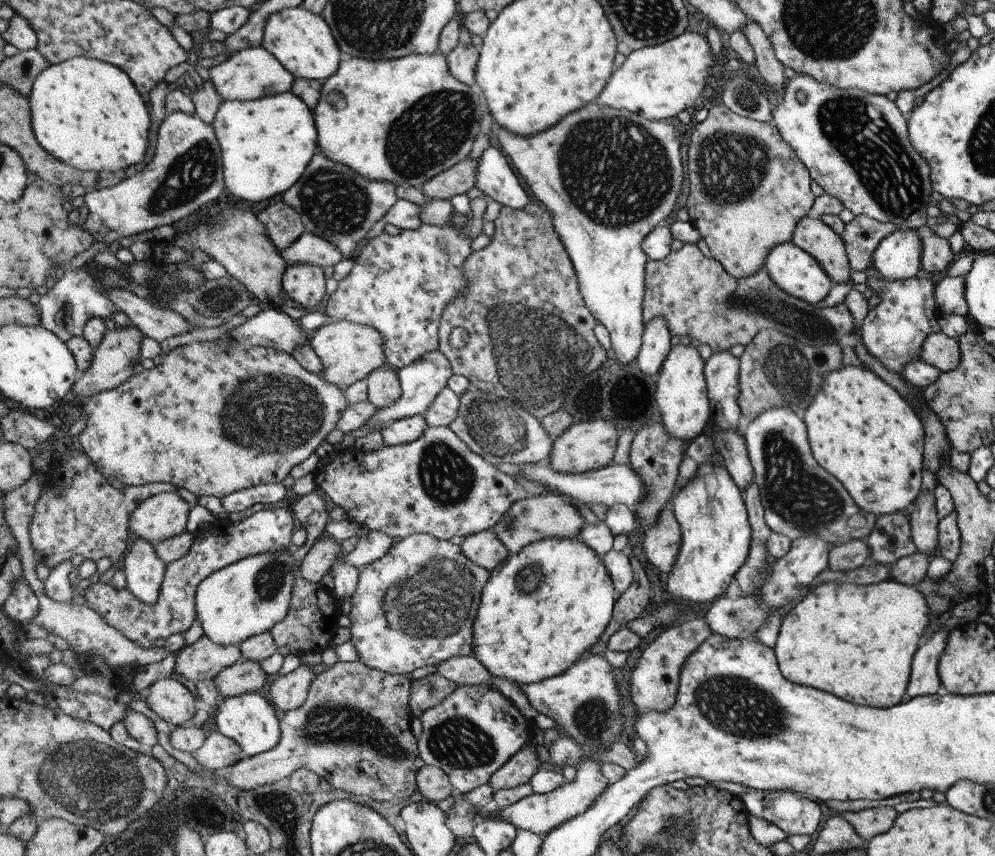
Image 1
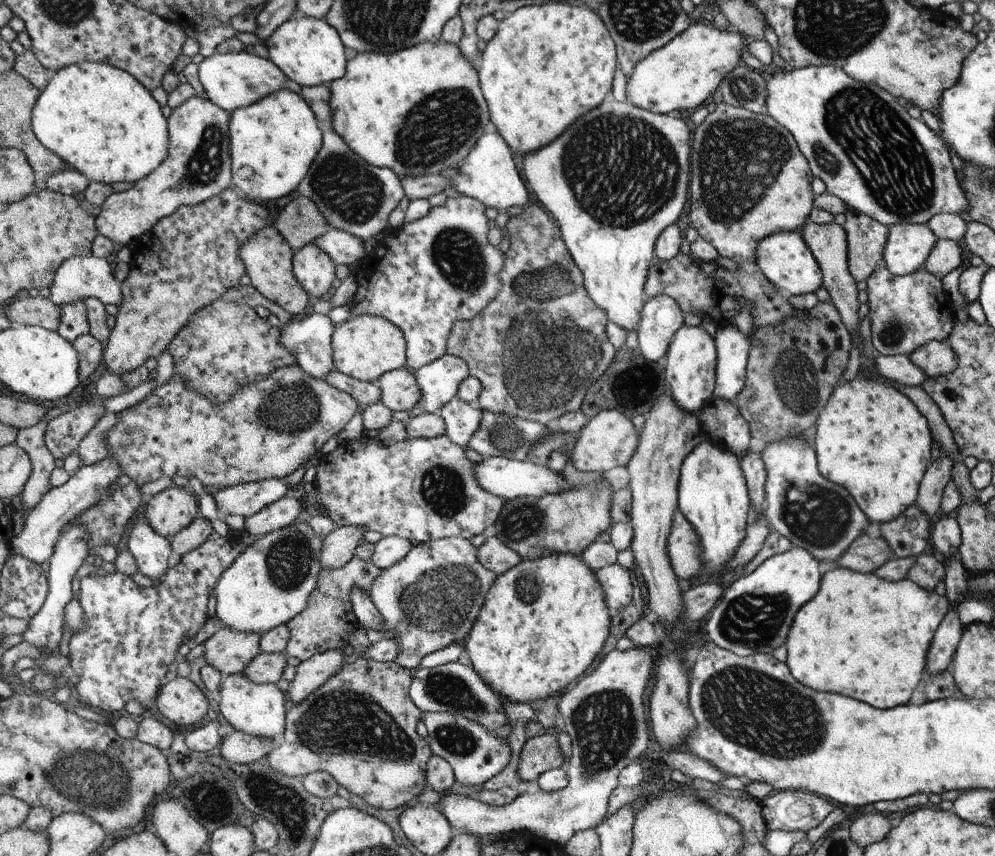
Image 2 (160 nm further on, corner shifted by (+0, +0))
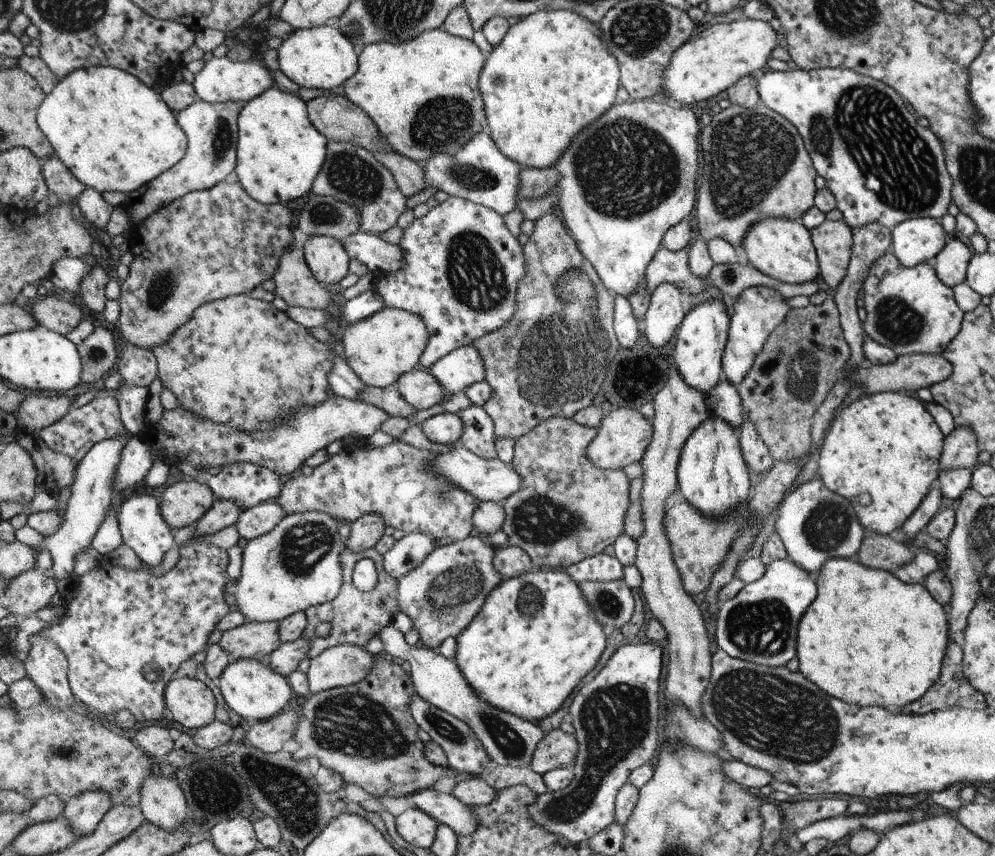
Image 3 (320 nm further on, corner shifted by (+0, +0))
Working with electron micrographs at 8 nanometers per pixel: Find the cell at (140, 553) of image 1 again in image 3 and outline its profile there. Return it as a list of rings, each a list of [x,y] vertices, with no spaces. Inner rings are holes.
[[[149,491],[129,497],[120,507],[117,517],[123,542],[132,548],[146,565],[158,566],[164,554],[174,546],[174,531],[162,516],[159,500],[151,496]]]

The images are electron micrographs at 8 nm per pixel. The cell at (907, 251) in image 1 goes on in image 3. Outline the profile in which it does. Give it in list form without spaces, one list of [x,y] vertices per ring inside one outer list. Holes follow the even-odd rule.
[[[916,217],[905,220],[898,227],[891,229],[892,244],[890,252],[897,256],[901,265],[913,267],[934,258],[948,241],[948,234],[939,219],[932,217]]]

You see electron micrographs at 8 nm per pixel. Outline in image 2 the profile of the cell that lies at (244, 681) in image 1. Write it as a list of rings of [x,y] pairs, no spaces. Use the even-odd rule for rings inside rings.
[[[261,652],[258,656],[255,656],[242,673],[258,684],[277,683],[282,678],[284,668],[288,665],[286,655],[286,652]]]

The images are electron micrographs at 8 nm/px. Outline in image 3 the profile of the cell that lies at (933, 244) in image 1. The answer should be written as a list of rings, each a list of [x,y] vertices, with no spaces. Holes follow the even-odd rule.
[[[959,236],[948,238],[944,248],[935,256],[935,271],[938,278],[950,288],[966,282],[967,268],[974,253]]]

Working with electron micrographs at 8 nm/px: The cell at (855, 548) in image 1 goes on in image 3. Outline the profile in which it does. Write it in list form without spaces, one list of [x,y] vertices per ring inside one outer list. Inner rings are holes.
[[[866,532],[863,544],[855,558],[868,568],[884,569],[894,573],[896,569],[912,562],[916,550],[897,542],[888,535]]]

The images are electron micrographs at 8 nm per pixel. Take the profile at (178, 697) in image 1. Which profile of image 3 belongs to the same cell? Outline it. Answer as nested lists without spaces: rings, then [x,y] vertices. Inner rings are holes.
[[[197,677],[171,680],[166,690],[166,705],[173,720],[190,730],[199,730],[214,720],[214,694]]]

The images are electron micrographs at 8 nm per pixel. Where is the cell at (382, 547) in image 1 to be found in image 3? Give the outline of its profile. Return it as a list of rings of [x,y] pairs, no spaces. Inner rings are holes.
[[[408,533],[384,556],[384,568],[396,580],[419,567],[436,548],[436,539],[426,533]]]

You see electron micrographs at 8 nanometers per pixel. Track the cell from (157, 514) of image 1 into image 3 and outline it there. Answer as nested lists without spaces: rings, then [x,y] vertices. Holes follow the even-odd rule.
[[[180,480],[164,489],[160,510],[172,531],[194,525],[215,504],[215,493],[203,480]]]

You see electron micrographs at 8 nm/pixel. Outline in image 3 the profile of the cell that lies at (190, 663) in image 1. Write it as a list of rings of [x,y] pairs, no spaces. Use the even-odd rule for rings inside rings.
[[[248,621],[223,632],[218,644],[227,650],[234,660],[266,660],[271,652],[282,646],[278,621]]]

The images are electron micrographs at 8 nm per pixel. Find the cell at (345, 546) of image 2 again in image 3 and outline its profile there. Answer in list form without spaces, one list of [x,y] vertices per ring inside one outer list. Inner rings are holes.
[[[372,513],[351,523],[351,535],[345,540],[346,550],[364,552],[379,543],[384,534],[389,533],[382,515]]]

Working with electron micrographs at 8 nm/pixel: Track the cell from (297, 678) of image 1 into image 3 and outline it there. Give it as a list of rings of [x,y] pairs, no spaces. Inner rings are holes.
[[[345,644],[327,648],[313,659],[310,658],[307,672],[310,695],[363,681],[377,660],[376,655],[360,645]]]

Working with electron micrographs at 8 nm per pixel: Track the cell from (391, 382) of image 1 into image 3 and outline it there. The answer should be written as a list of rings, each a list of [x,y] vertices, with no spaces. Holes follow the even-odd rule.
[[[416,368],[402,376],[395,384],[399,393],[416,410],[430,408],[435,404],[445,402],[443,386],[437,381],[436,376],[426,368]]]

